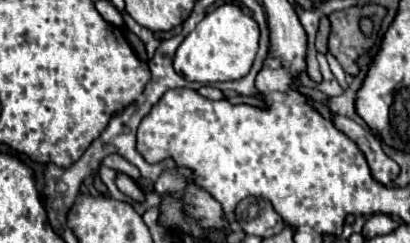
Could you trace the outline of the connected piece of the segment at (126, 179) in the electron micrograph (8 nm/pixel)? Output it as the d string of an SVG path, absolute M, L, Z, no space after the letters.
M116 172L114 182L116 182L116 186L120 188L120 192L126 194L132 202L144 202L144 200L146 200L146 198L144 198L144 192L136 186L136 182L134 182L130 176L126 176L126 174L122 174L122 172Z

